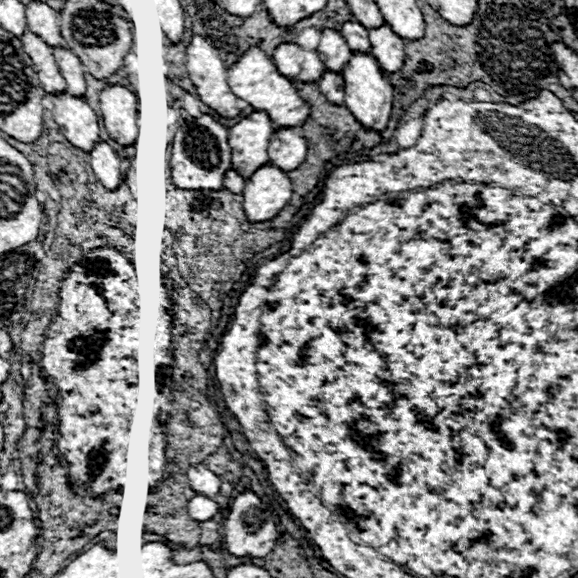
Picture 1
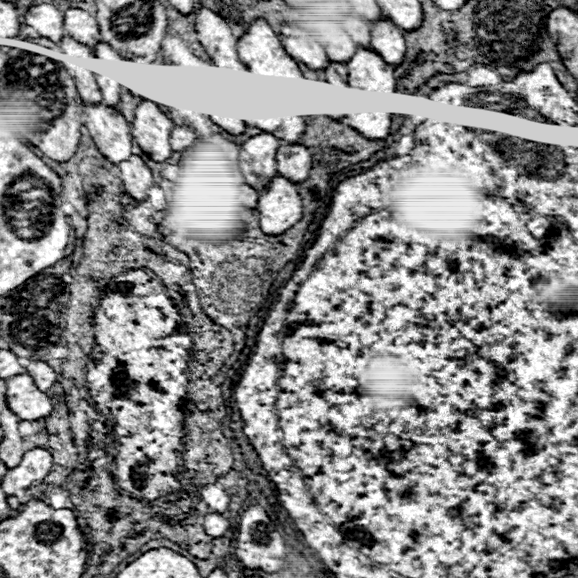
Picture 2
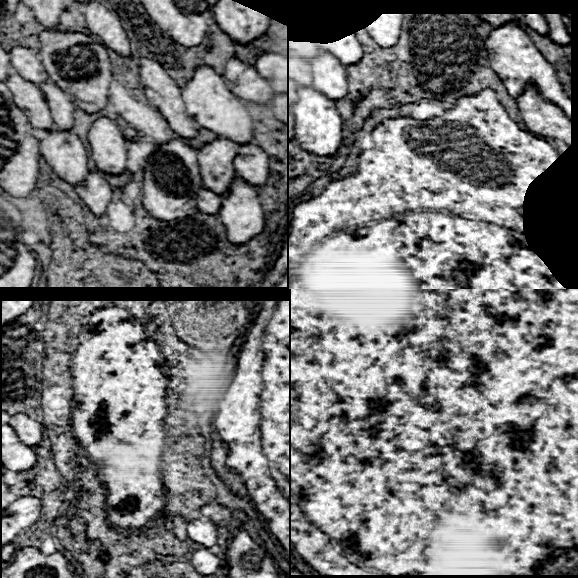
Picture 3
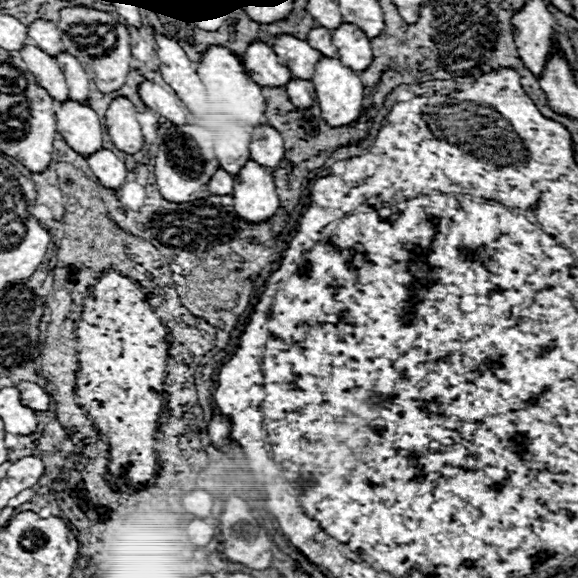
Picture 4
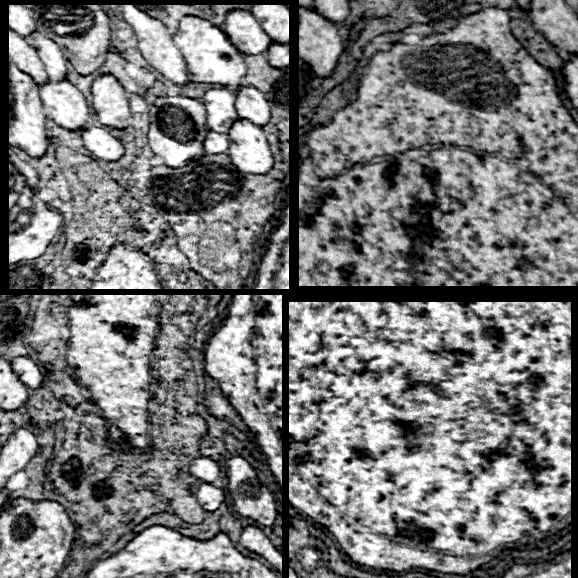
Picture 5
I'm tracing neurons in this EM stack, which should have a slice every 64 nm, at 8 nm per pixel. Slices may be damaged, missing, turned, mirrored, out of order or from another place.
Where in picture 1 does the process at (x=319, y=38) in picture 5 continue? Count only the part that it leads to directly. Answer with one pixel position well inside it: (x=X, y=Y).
(x=369, y=94)

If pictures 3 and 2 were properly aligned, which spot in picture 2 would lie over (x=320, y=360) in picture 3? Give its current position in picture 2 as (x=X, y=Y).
(x=343, y=352)

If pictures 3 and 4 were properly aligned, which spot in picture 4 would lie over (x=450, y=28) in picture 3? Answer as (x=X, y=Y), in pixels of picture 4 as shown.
(x=478, y=13)

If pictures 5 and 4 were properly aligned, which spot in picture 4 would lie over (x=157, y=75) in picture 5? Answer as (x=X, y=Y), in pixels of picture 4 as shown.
(x=173, y=96)

